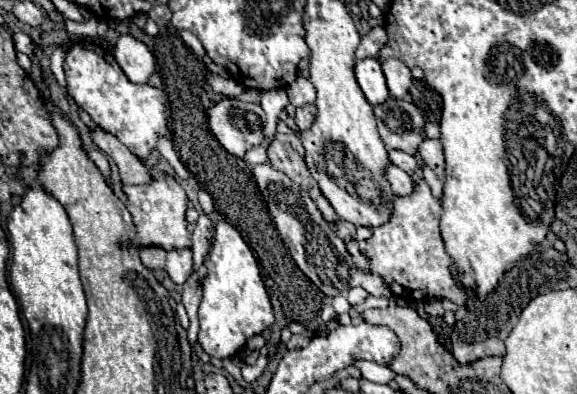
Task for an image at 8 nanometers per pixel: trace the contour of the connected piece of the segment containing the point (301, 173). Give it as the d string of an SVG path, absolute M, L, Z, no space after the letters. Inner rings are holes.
M276 133L268 145L268 161L276 171L286 173L296 185L300 185L310 197L312 201L318 205L318 209L322 211L324 219L328 223L336 223L338 215L336 211L332 211L332 205L328 203L328 199L324 199L324 195L320 195L320 187L316 187L316 181L312 179L306 163L304 163L304 147L300 143L300 137L296 133Z

